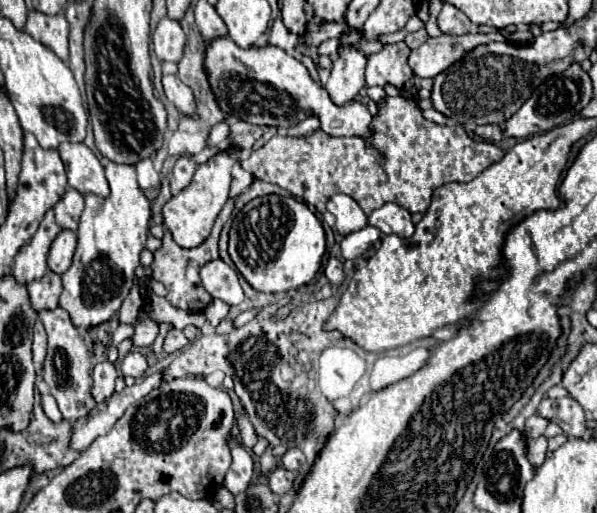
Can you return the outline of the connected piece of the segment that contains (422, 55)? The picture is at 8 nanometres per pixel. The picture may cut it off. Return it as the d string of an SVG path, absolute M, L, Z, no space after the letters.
M478 33L462 37L442 34L438 39L428 39L420 47L412 49L408 65L418 77L436 77L452 63L460 61L460 57L464 57L464 53L472 51L476 45L486 45L492 41L504 41L504 37L500 33Z

